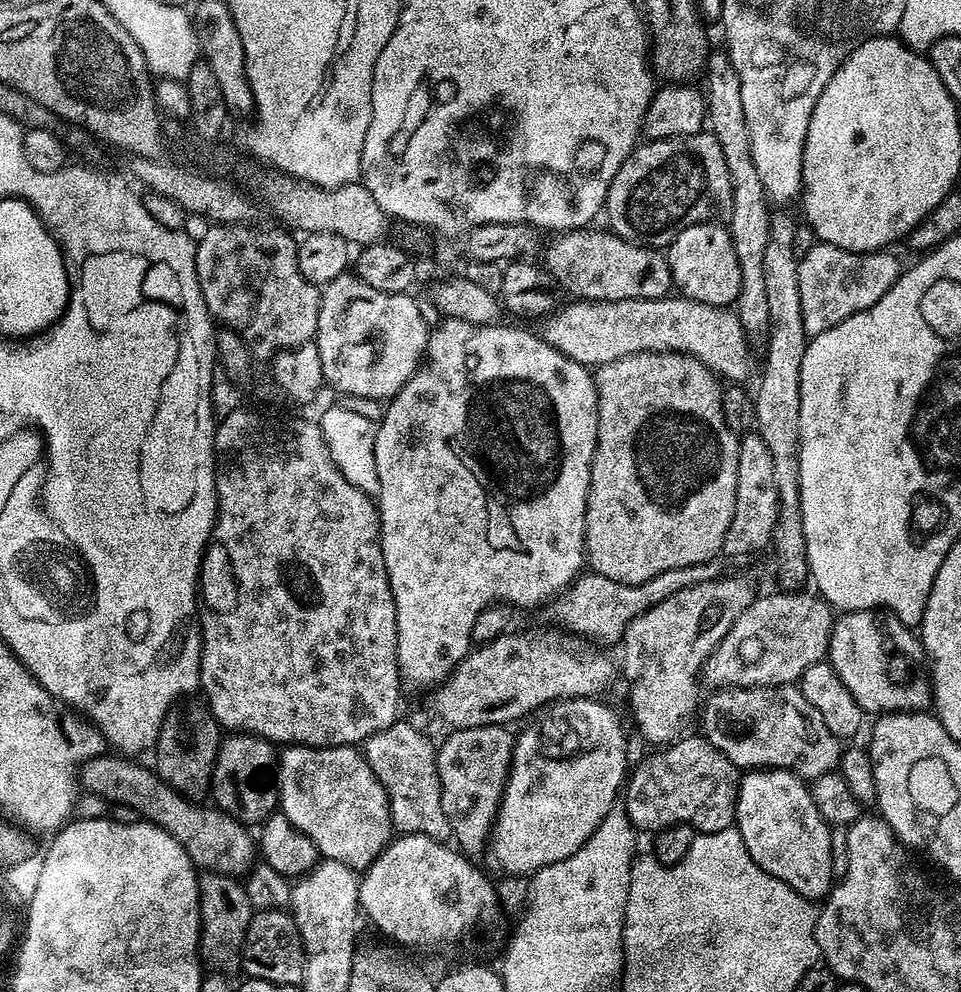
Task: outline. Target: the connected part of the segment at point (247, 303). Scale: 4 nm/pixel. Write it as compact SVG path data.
M213 223L208 227L204 237L196 240L196 277L213 321L221 320L224 323L221 325L238 333L257 361L267 361L285 348L309 343L316 335L321 289L302 278L302 270L298 270L297 241L292 241L287 231L271 232L263 226Z

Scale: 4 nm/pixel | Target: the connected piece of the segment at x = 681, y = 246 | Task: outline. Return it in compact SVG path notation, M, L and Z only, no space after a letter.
M716 222L690 226L674 237L666 249L666 255L672 271L672 282L679 295L703 304L721 306L731 305L735 301L740 289L740 271L738 254L734 254L734 242L727 227Z

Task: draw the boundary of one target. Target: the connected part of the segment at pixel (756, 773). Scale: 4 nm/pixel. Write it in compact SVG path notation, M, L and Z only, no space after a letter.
M780 768L745 771L740 777L740 789L736 795L734 827L742 834L742 842L759 868L786 882L786 886L790 886L798 895L820 902L832 891L834 875L831 866L830 826L822 814L818 814L818 806L814 806L809 785L793 772L783 772Z

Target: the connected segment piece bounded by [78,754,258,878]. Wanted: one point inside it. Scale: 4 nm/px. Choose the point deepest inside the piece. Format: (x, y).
(216, 842)

